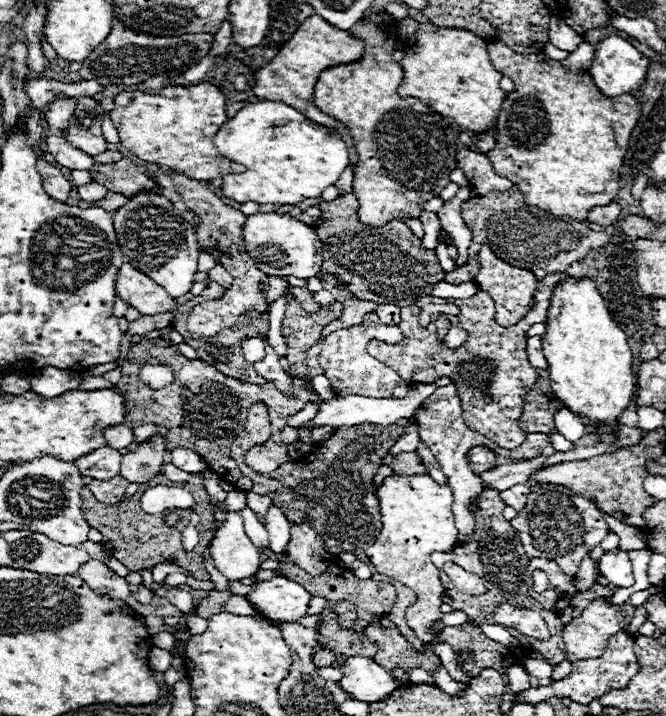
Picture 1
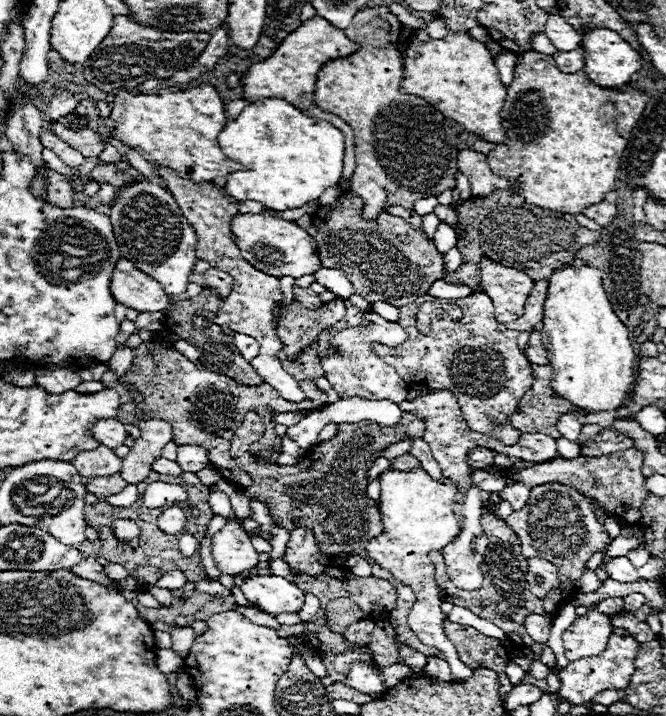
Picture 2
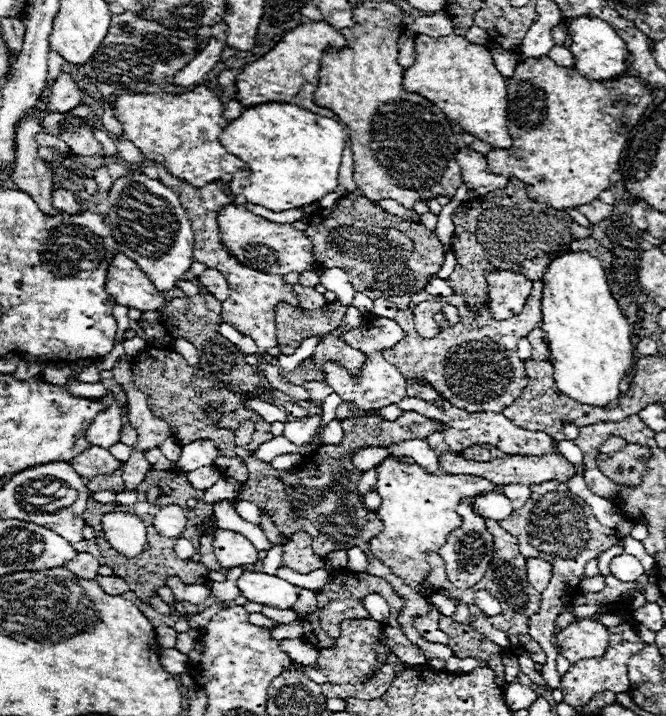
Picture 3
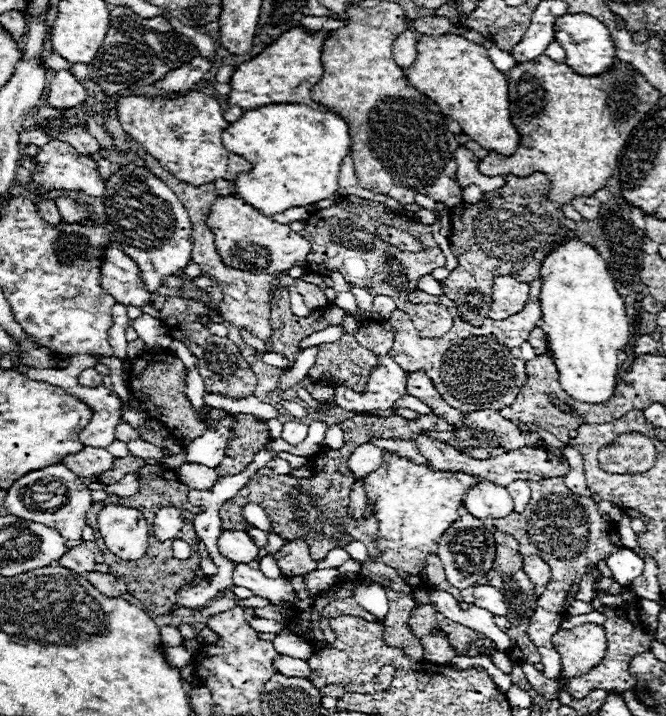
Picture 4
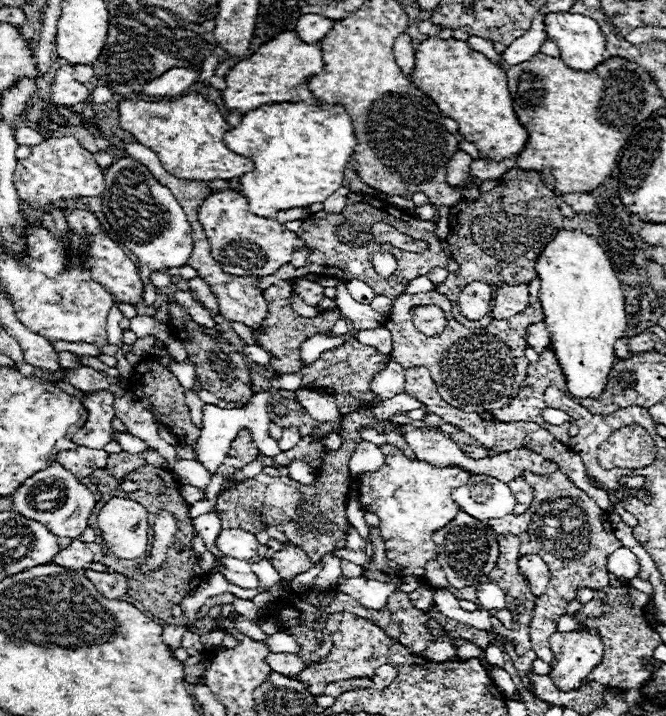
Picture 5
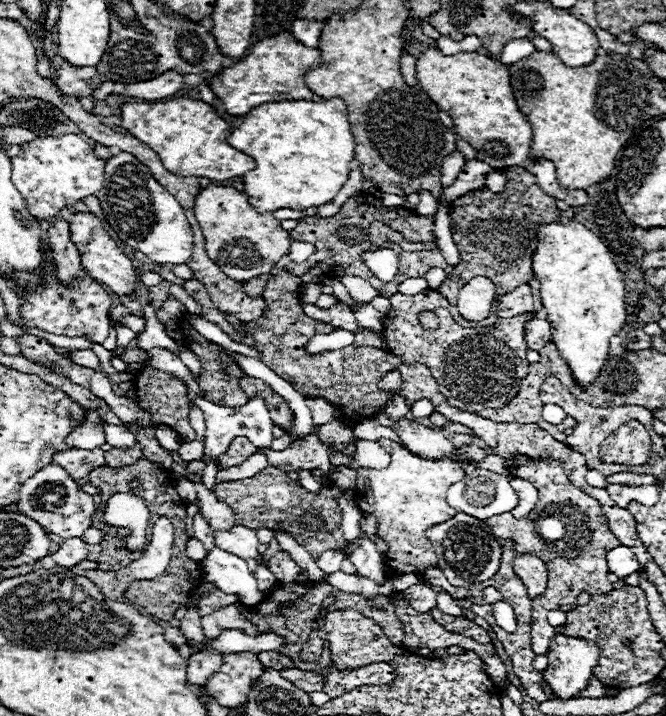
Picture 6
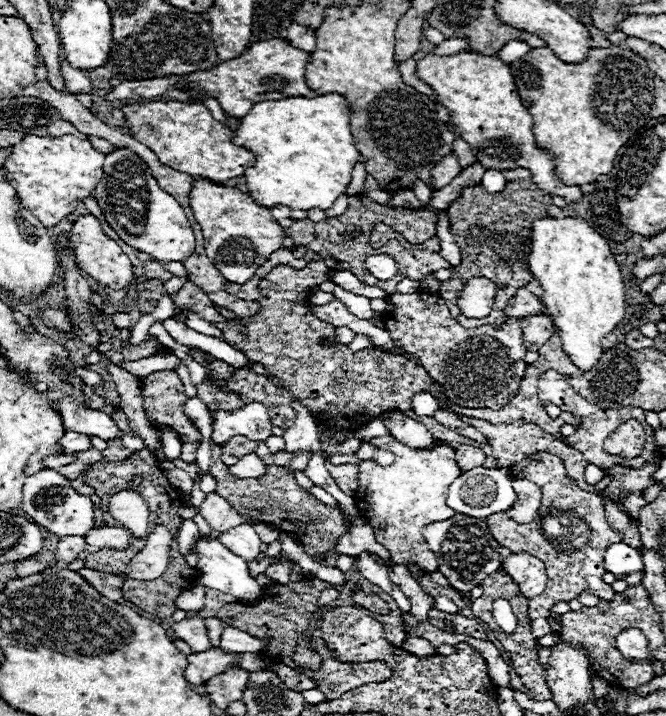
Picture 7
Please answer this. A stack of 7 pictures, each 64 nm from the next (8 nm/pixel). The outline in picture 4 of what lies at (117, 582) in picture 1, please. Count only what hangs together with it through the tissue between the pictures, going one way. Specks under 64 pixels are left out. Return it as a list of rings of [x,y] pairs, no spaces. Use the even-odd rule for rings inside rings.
[[[74,546],[58,560],[58,564],[64,566],[64,568],[74,570],[78,574],[84,574],[84,572],[94,570],[96,560],[94,560],[94,552],[90,552],[86,546]]]

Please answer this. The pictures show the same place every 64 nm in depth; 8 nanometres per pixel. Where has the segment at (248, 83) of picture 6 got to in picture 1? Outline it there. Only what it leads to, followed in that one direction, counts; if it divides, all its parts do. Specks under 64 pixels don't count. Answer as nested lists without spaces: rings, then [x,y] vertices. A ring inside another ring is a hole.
[[[316,14],[310,16],[308,20],[304,20],[300,24],[300,28],[292,34],[292,38],[280,48],[278,56],[266,64],[264,68],[258,68],[254,72],[254,80],[252,80],[252,92],[258,98],[266,98],[266,100],[282,100],[288,106],[296,108],[298,112],[306,114],[306,118],[318,122],[318,124],[326,124],[330,128],[336,128],[342,136],[344,142],[348,146],[348,154],[350,154],[350,166],[356,164],[356,148],[350,136],[350,130],[338,122],[336,118],[326,116],[324,112],[320,112],[314,106],[314,84],[320,76],[322,70],[326,70],[328,66],[336,66],[336,64],[346,64],[346,62],[356,62],[358,58],[362,58],[364,52],[364,42],[360,38],[352,38],[346,30],[338,30],[334,26],[330,26],[324,18],[318,18]]]

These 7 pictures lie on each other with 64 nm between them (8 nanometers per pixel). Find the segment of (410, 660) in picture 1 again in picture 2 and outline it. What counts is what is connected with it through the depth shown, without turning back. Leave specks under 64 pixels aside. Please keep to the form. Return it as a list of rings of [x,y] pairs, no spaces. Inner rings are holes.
[[[376,620],[376,630],[372,630],[372,636],[370,636],[370,648],[374,652],[374,660],[380,668],[384,666],[390,666],[390,664],[396,664],[400,660],[398,656],[398,650],[394,646],[394,628],[388,620]]]

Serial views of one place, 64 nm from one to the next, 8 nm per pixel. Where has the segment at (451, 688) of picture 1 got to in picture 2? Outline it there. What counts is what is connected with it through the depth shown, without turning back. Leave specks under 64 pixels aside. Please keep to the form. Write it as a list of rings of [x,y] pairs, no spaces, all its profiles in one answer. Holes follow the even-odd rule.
[[[436,656],[428,658],[428,664],[426,664],[424,670],[426,670],[426,674],[436,676],[436,678],[440,678],[440,680],[452,680],[452,676],[450,676],[450,666],[448,666],[448,662],[442,660],[442,658],[436,658]]]

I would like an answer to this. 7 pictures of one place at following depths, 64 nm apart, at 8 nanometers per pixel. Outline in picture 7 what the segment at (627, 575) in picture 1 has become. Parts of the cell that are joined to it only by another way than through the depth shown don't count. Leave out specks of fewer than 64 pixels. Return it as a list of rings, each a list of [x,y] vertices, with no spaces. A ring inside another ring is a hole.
[[[616,542],[614,546],[608,546],[604,554],[604,564],[606,564],[606,572],[612,574],[628,574],[628,572],[644,570],[640,552],[630,548],[630,544],[626,542]]]

